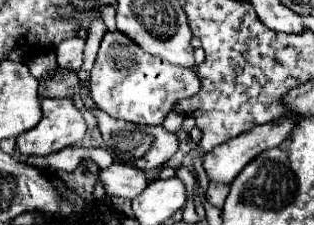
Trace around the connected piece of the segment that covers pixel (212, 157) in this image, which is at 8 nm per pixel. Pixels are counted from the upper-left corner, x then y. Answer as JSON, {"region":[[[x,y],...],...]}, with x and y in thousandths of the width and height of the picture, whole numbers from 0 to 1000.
{"region":[[[882,524],[882,533],[869,533],[869,542],[850,542],[850,551],[838,551],[838,560],[812,560],[812,569],[787,578],[787,587],[748,604],[742,622],[723,622],[723,631],[685,649],[672,676],[659,676],[659,684],[646,693],[646,747],[653,747],[653,764],[659,764],[666,809],[685,809],[685,818],[736,818],[736,800],[774,756],[774,738],[780,738],[787,720],[799,720],[825,676],[838,676],[838,667],[850,667],[850,658],[889,649],[889,640],[920,604],[927,569],[933,569],[927,533]]]}

